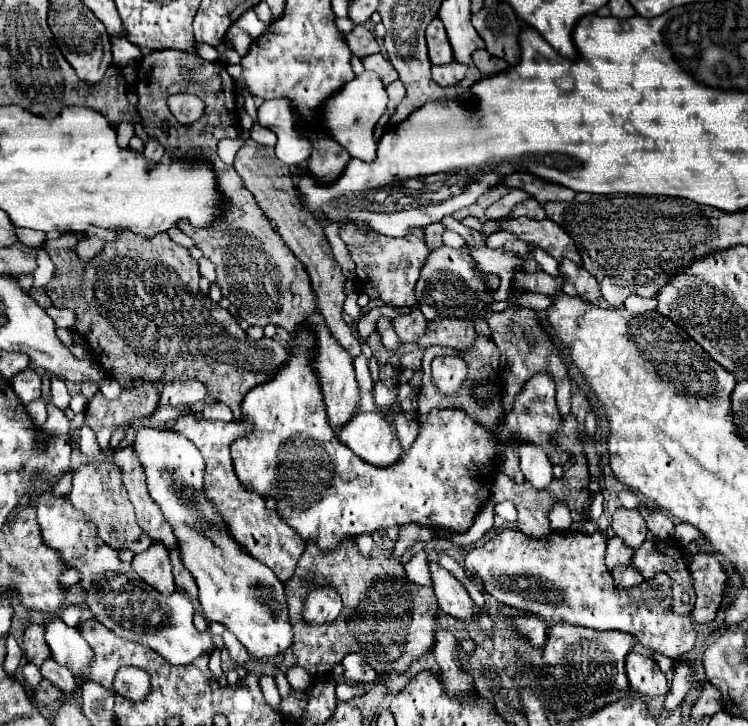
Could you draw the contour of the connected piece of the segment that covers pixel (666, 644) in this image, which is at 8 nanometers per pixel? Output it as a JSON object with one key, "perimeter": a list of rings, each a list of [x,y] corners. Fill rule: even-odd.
{"perimeter":[[[504,529],[500,533],[496,533],[490,541],[486,541],[482,547],[476,547],[472,551],[468,551],[466,555],[466,561],[464,561],[464,567],[470,575],[474,575],[474,579],[478,583],[482,583],[484,591],[490,593],[492,597],[496,597],[500,603],[504,605],[510,605],[510,607],[516,607],[516,609],[522,609],[522,611],[528,611],[532,615],[538,615],[542,617],[544,621],[548,623],[570,623],[570,625],[582,625],[582,627],[590,627],[590,629],[618,629],[618,631],[624,631],[624,633],[630,633],[634,635],[646,649],[654,651],[654,653],[660,653],[664,657],[670,657],[674,661],[686,657],[692,649],[694,649],[694,643],[696,643],[696,623],[690,619],[690,617],[680,617],[672,611],[672,579],[664,572],[659,573],[658,577],[654,577],[652,581],[644,581],[640,583],[638,587],[632,587],[632,589],[618,589],[614,587],[614,579],[612,579],[612,573],[610,569],[606,567],[604,563],[604,555],[606,555],[606,537],[602,533],[592,533],[592,535],[586,535],[586,533],[576,533],[576,531],[552,531],[546,539],[532,539],[520,531],[514,531],[514,529]]]}

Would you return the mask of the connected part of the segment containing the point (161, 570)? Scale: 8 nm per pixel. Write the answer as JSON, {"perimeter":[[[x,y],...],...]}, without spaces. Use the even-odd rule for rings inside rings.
{"perimeter":[[[154,543],[146,551],[138,553],[132,561],[132,569],[156,591],[164,595],[172,595],[176,591],[170,557],[162,543]]]}

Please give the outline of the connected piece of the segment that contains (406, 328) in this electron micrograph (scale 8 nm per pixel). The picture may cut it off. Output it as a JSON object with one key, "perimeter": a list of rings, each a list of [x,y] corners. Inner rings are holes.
{"perimeter":[[[414,309],[410,315],[400,315],[392,323],[394,323],[394,331],[400,337],[400,341],[406,343],[406,341],[416,341],[418,337],[422,337],[428,321],[418,309]]]}

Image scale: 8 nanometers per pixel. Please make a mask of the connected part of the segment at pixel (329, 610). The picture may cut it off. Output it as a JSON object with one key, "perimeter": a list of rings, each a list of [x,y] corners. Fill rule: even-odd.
{"perimeter":[[[322,585],[322,587],[314,587],[312,593],[306,595],[302,617],[306,623],[322,625],[322,623],[334,621],[340,609],[342,609],[340,595],[334,593],[334,589]]]}

